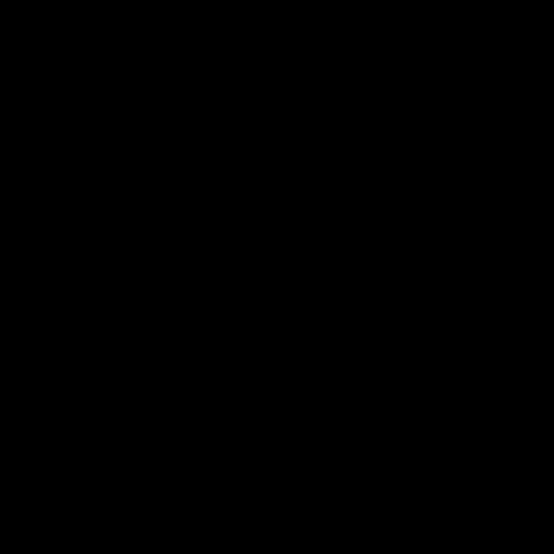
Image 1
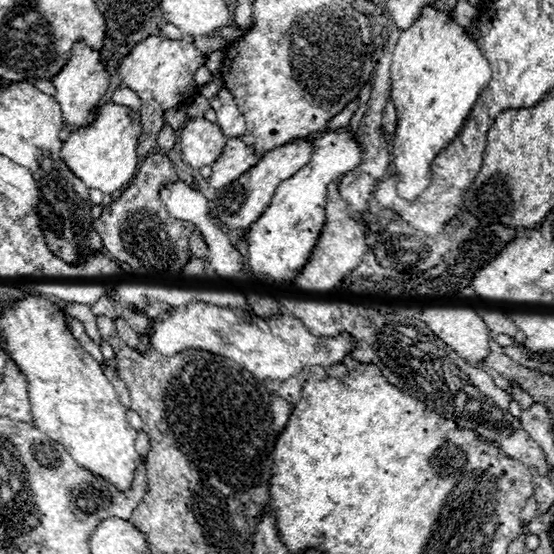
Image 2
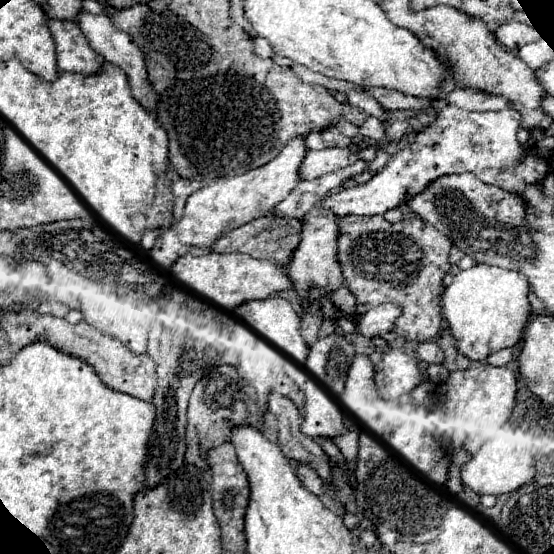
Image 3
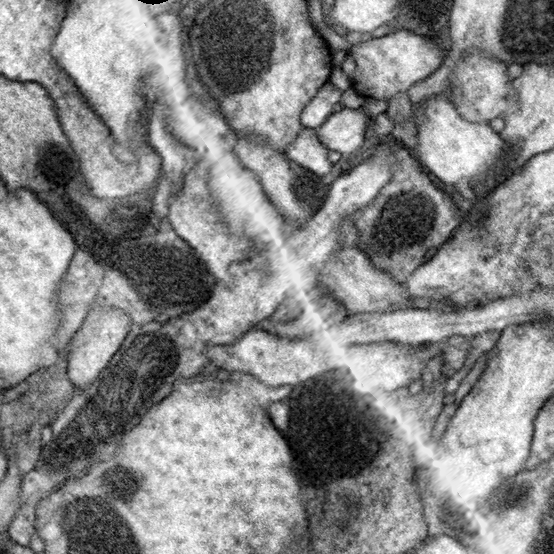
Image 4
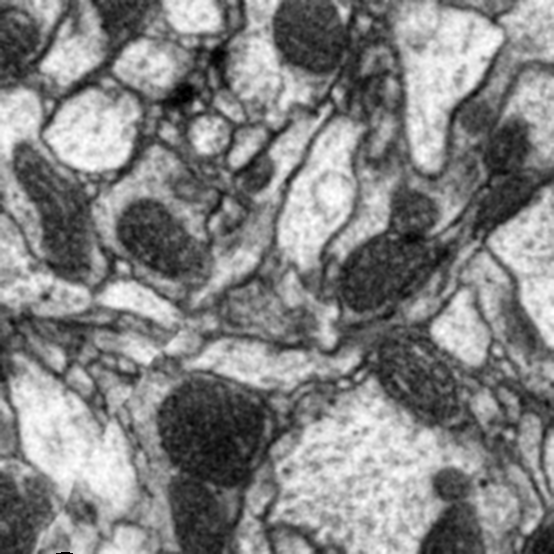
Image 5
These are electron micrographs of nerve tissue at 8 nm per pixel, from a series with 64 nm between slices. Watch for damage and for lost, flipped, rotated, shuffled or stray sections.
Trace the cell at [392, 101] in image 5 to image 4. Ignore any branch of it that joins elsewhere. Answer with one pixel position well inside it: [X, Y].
[152, 89]

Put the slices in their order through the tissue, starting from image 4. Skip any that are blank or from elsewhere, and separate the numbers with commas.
4, 2, 3, 5

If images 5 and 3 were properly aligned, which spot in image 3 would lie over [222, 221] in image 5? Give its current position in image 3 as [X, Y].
[343, 309]

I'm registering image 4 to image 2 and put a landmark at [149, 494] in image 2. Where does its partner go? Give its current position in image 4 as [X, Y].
[408, 503]

